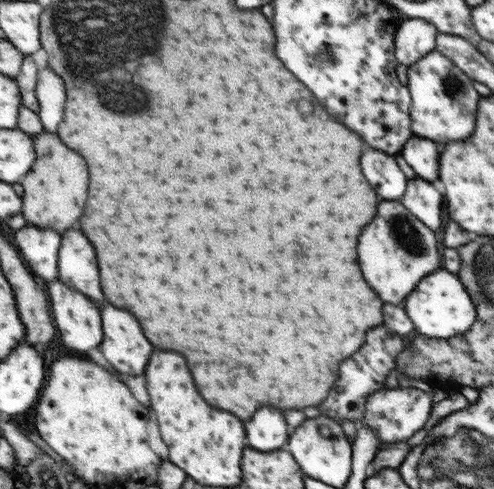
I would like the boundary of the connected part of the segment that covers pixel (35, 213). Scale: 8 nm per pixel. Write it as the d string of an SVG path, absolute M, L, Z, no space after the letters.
M46 130L45 133L36 135L34 139L39 156L35 169L27 176L28 179L24 177L21 182L25 188L25 193L28 193L24 197L23 212L25 213L25 218L29 221L30 226L52 228L60 233L66 233L68 229L72 229L82 219L82 215L86 213L86 207L88 207L88 199L90 199L88 197L88 191L90 191L90 167L88 167L88 161L80 153L70 149L57 133Z

